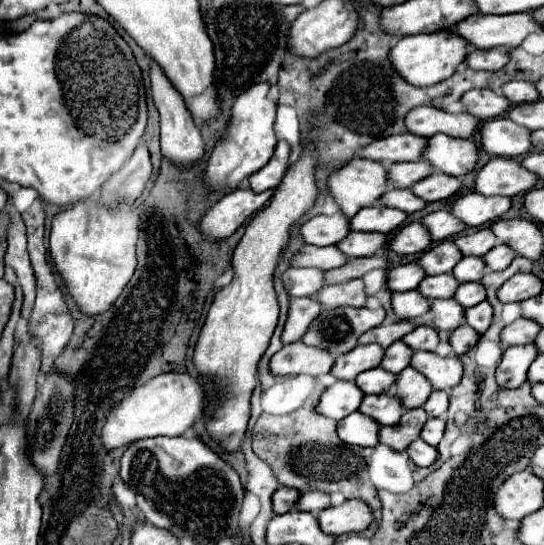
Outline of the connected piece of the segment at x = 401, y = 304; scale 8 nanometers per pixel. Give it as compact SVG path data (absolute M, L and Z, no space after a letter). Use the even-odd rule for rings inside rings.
M415 289L415 291L403 291L403 293L393 293L391 295L391 305L393 311L399 319L415 319L421 317L423 313L429 311L429 301L423 299L423 295Z

